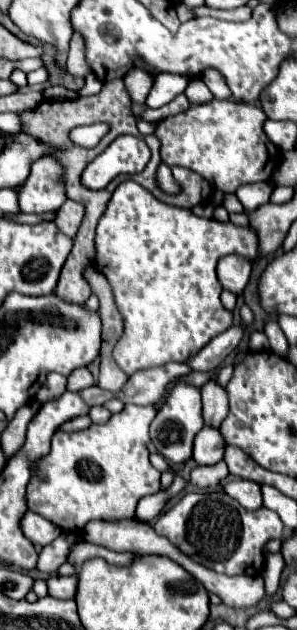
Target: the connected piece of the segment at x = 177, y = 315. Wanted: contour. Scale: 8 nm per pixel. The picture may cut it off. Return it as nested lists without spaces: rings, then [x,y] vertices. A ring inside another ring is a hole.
[[[129,179],[123,181],[111,197],[105,215],[97,225],[95,247],[95,269],[109,279],[117,307],[125,319],[125,333],[113,349],[113,359],[127,375],[133,375],[135,371],[171,361],[187,361],[213,337],[233,325],[233,311],[227,311],[219,301],[223,287],[217,279],[215,267],[221,257],[231,253],[253,261],[257,257],[257,235],[251,227],[203,219],[193,215],[189,209],[161,203],[149,191],[141,189],[139,183]]]

